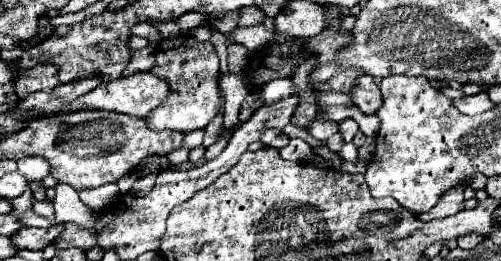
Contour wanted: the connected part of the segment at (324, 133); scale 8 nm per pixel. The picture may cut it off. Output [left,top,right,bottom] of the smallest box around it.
[309,120,337,140]

